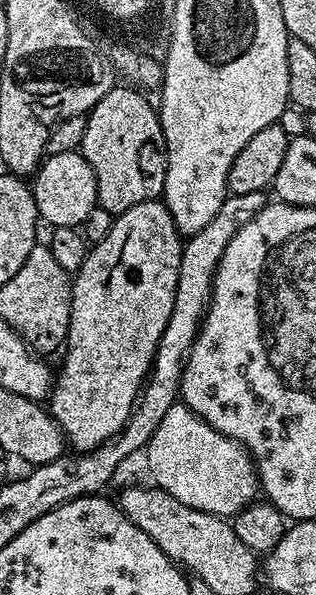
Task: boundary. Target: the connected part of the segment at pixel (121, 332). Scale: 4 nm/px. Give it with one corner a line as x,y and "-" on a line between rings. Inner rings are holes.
149,199
140,205
132,205
132,209
121,212
115,218
112,229
108,229
108,237
104,241
93,244
89,248
84,265
73,276
70,289
70,328
66,334
64,344
66,356
62,359
62,372
57,372
53,388
48,396
48,410
54,416
62,428
62,433
66,437
66,442
75,452
92,452
96,448
108,441
114,435
118,435
125,428
126,422
134,411
135,403
138,402
139,395
142,394
143,384
147,380
148,369
152,367
154,354
157,346
160,345
161,334
164,333
165,326
168,325
170,306
176,298
177,274
180,273
181,253
184,244
183,236
179,235
174,218
168,213
165,202
158,199

